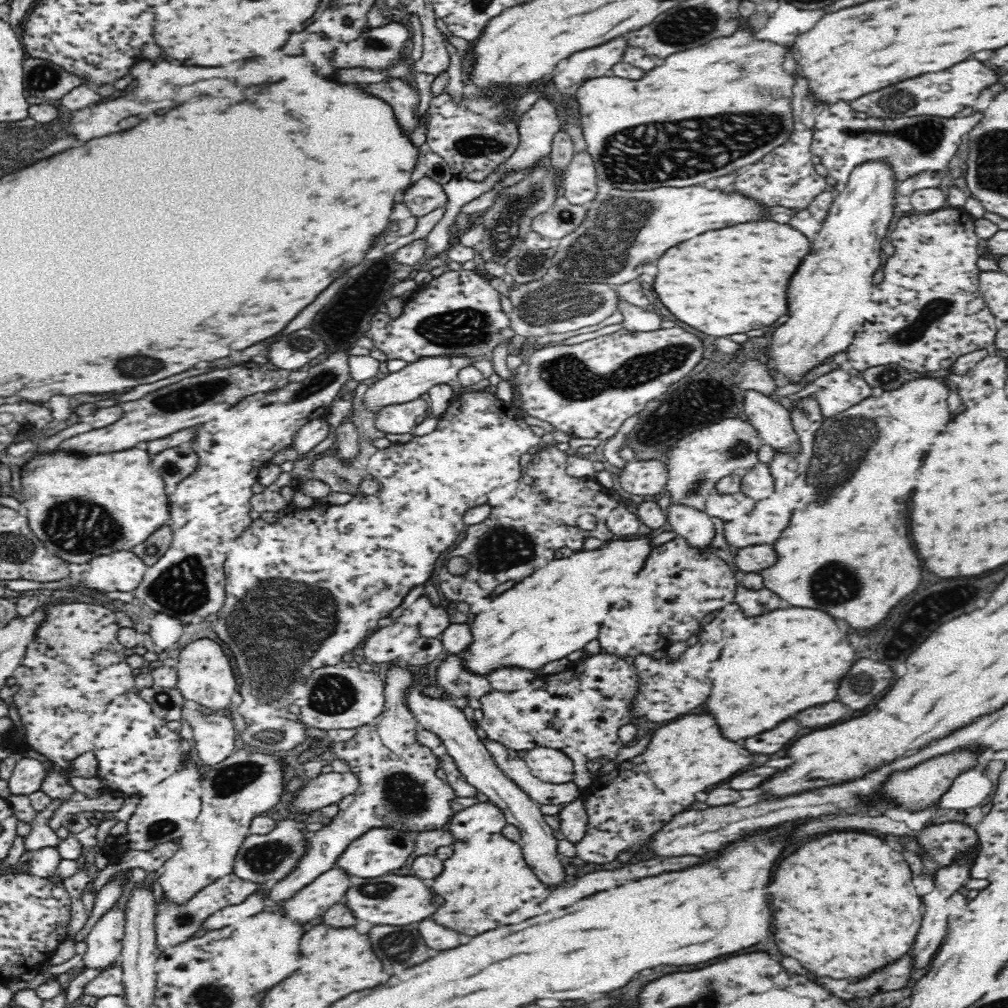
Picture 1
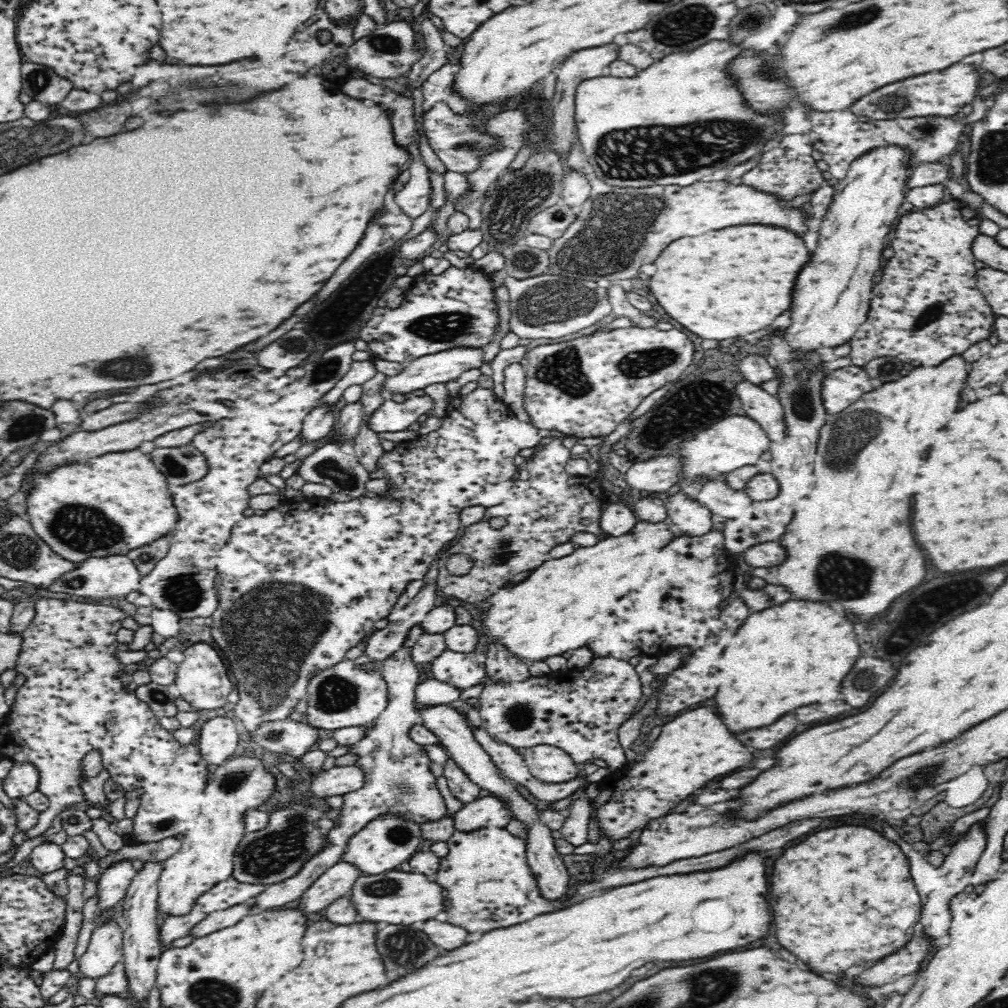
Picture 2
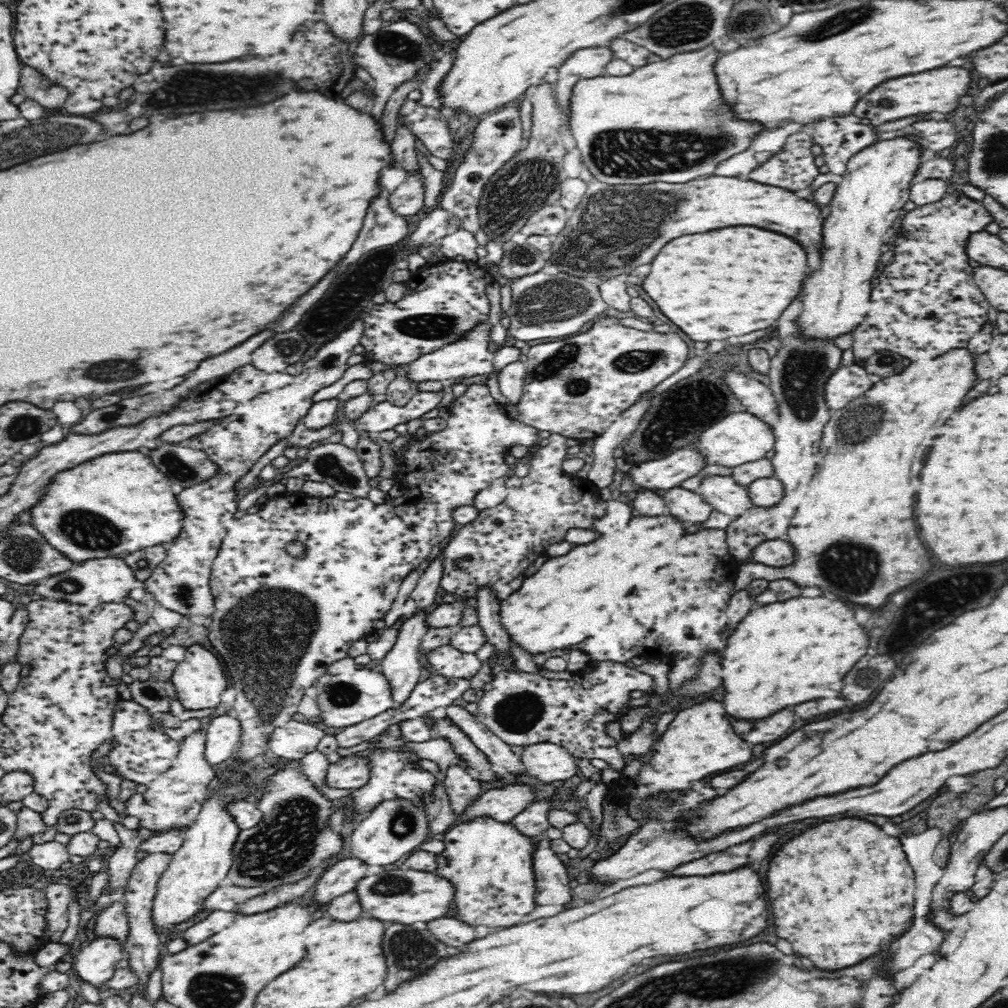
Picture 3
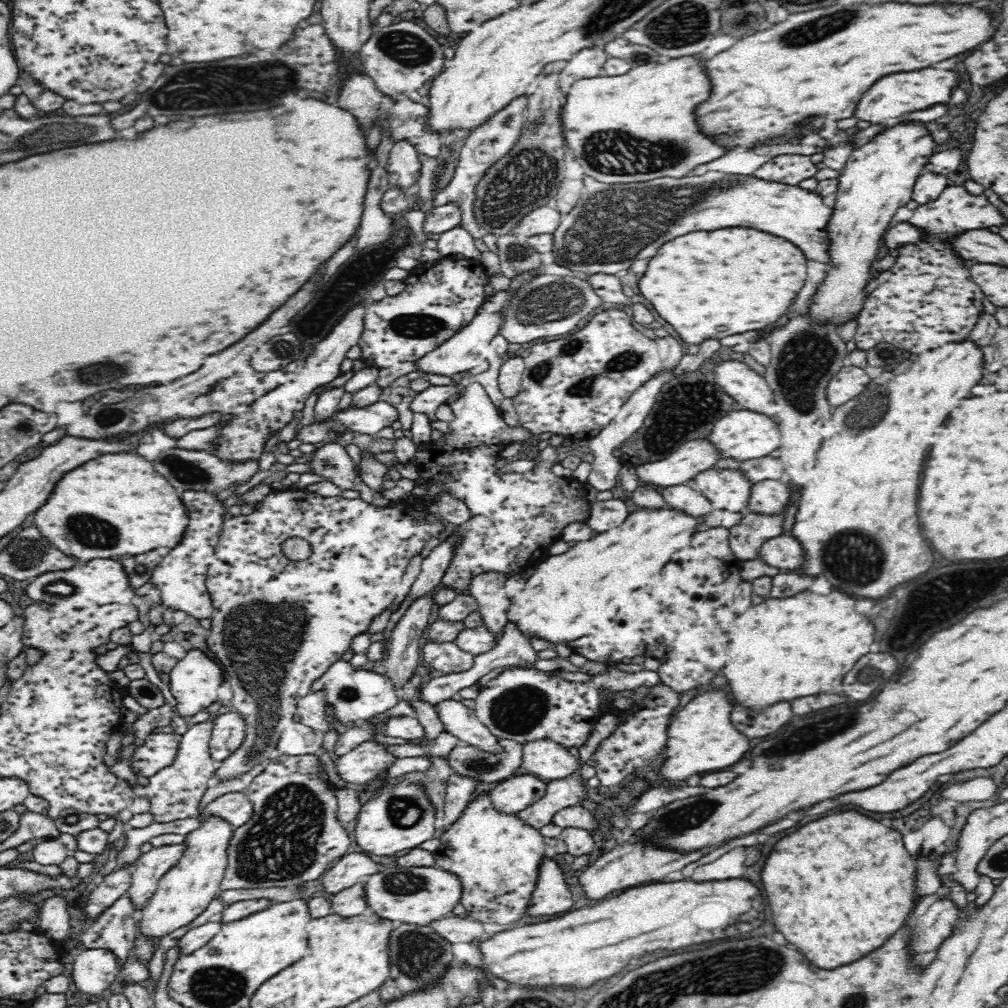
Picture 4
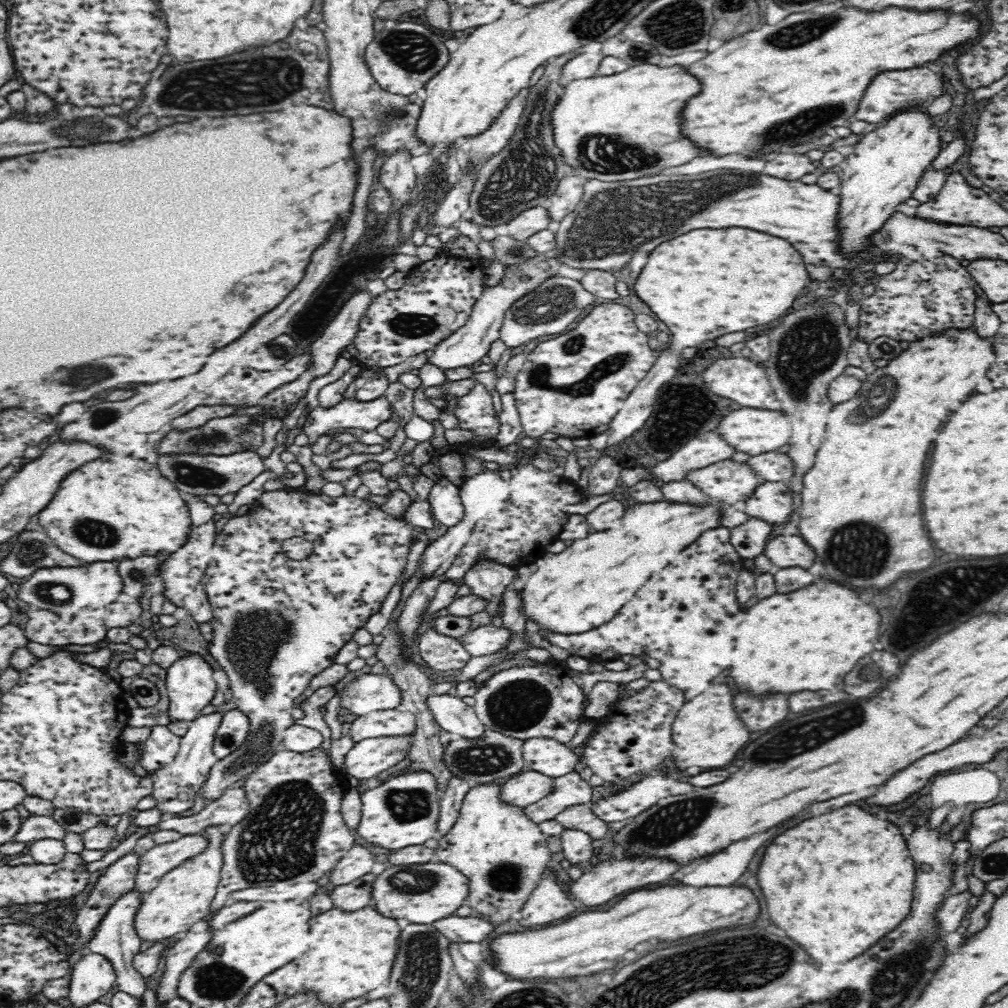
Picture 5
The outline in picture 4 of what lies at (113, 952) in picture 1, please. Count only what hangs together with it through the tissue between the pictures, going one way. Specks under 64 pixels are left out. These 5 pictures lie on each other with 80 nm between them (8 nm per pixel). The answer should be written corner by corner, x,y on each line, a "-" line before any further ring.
86,949
73,957
72,981
76,998
100,996
119,976
119,963
106,949

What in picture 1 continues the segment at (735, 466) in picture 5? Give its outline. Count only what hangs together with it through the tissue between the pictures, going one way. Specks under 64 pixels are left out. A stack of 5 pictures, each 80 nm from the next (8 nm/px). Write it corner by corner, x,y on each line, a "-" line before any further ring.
716,491
705,497
706,512
724,522
730,522
748,514
755,506
755,500
738,493
720,493

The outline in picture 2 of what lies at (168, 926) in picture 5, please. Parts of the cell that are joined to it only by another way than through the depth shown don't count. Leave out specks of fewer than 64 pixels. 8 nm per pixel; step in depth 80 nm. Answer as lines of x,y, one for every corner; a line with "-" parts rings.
239,756
225,760
211,771
204,792
204,801
201,804
200,814
195,825
180,836
181,847
170,858
163,861
163,869
159,876
157,911
172,916
186,916
192,912
192,908
198,902
198,897
208,892
215,884
226,880
233,872
233,858
238,842
245,834
244,812
258,808
260,804
268,802
274,794
274,778
264,769
262,761
248,756

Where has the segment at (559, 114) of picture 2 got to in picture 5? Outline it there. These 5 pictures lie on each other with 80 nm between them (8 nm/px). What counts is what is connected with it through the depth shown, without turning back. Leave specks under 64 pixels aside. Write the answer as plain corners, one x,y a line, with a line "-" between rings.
589,42
584,46
580,46
580,48
578,48
579,54
563,66
559,85
566,87
574,80
588,79
597,76
600,60
603,58
601,46
601,42

